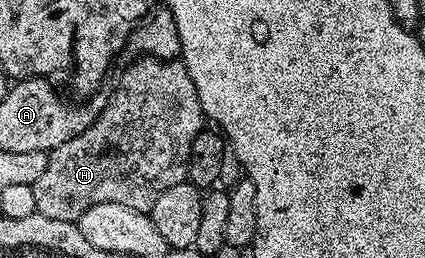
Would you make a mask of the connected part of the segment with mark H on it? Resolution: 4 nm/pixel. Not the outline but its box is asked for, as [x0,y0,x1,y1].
[32,61,206,222]

